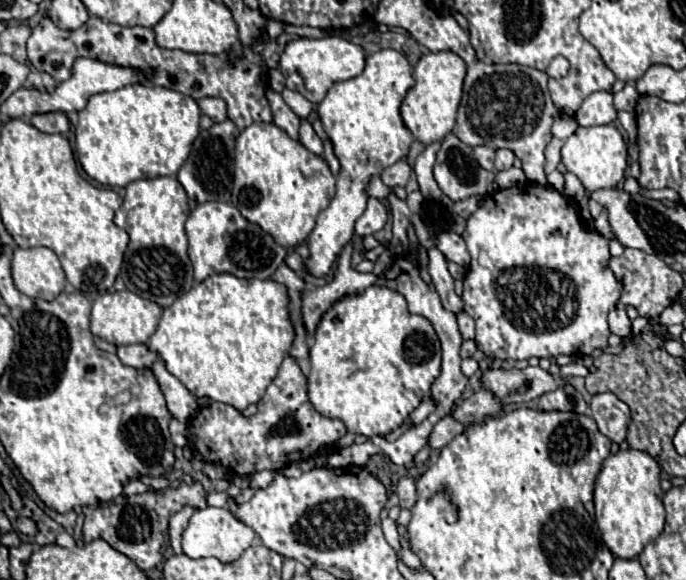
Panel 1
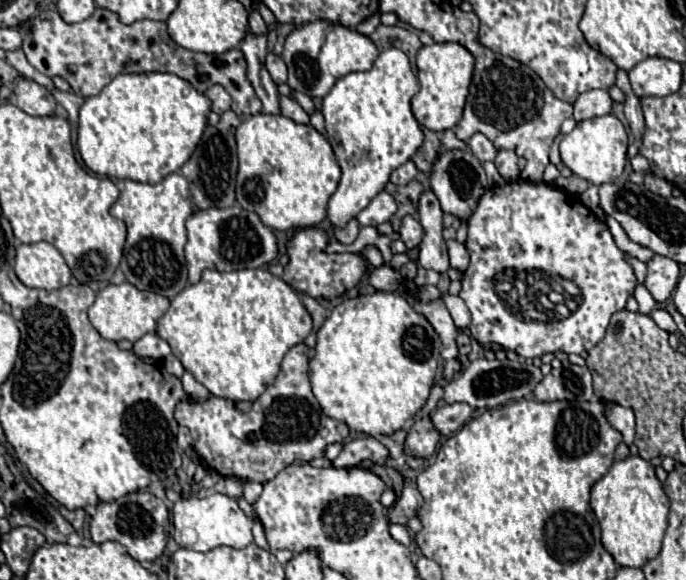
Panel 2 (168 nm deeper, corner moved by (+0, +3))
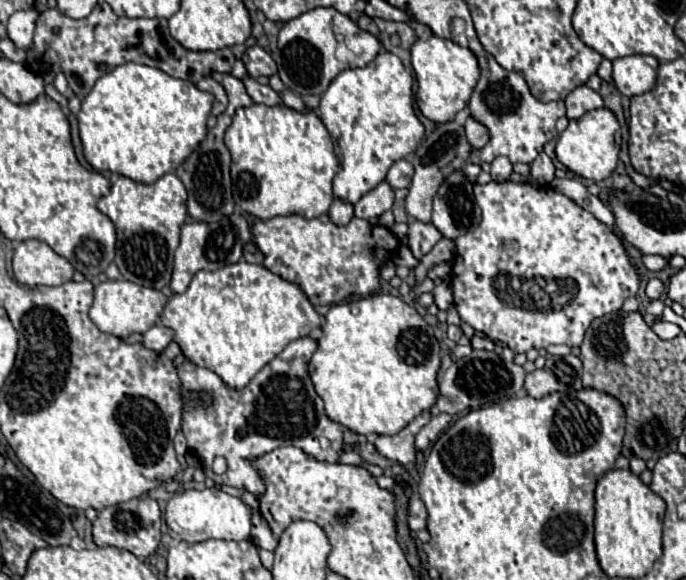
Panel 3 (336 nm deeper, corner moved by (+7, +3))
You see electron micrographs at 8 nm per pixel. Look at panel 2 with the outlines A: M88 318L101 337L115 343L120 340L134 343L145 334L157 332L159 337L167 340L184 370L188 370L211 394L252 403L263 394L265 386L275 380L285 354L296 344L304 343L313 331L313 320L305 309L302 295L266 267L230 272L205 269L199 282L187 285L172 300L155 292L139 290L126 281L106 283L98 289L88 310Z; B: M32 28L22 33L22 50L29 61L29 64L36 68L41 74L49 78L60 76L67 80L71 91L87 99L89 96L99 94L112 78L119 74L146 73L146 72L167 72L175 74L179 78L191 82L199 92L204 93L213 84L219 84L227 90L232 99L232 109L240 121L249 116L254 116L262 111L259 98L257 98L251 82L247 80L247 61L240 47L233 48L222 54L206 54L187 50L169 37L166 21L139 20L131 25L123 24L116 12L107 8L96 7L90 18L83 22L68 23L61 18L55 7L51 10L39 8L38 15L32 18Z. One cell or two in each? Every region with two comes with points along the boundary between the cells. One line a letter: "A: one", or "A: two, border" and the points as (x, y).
A: two, border (170, 300), (167, 309), (156, 322), (156, 331)
B: one

